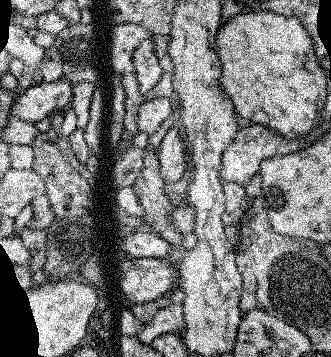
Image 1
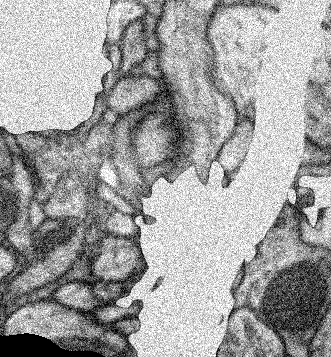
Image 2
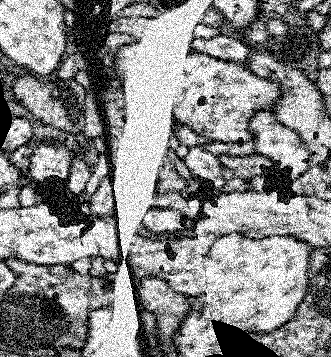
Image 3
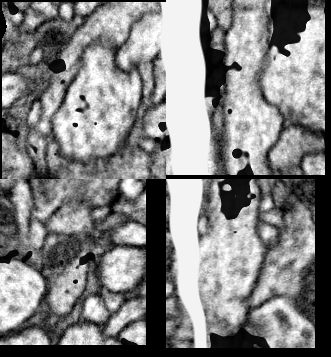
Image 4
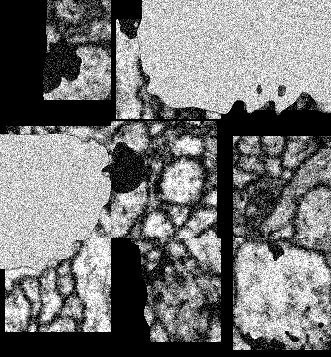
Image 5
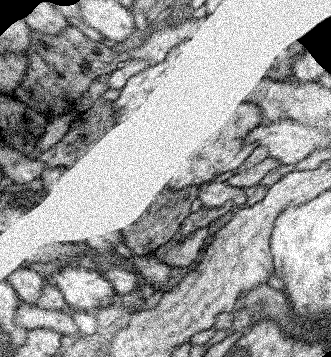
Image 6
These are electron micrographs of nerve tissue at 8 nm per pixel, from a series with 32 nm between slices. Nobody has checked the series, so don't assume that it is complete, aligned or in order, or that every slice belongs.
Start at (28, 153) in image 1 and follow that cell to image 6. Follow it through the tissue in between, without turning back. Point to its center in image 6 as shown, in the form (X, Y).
(44, 18)

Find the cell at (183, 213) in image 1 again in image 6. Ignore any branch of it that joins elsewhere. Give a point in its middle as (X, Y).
(156, 273)

